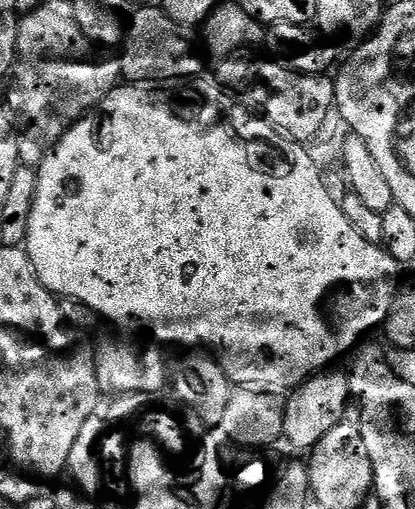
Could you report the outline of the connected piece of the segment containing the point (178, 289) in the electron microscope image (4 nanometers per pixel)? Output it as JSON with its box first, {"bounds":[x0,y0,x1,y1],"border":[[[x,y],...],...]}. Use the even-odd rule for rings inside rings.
{"bounds":[22,83,398,390],"border":[[[215,83],[204,84],[200,88],[200,92],[151,92],[148,86],[116,86],[112,92],[106,94],[99,104],[90,112],[84,113],[83,117],[63,129],[59,139],[55,141],[45,151],[43,160],[36,168],[36,193],[32,199],[32,208],[28,211],[28,225],[26,226],[26,234],[24,235],[24,243],[22,245],[27,252],[30,262],[34,266],[34,270],[38,274],[38,278],[42,282],[42,286],[46,286],[46,290],[50,290],[53,296],[63,298],[69,296],[78,302],[86,302],[86,306],[90,306],[90,310],[94,310],[97,317],[108,320],[117,320],[118,323],[124,324],[127,320],[133,320],[136,324],[141,324],[144,328],[152,331],[151,339],[164,344],[181,344],[184,350],[192,350],[195,344],[201,344],[201,349],[207,350],[214,357],[217,364],[220,365],[222,371],[228,375],[228,379],[236,386],[271,386],[276,390],[295,389],[304,383],[310,376],[316,375],[317,372],[327,369],[336,359],[347,357],[357,344],[365,339],[367,332],[372,332],[383,325],[384,320],[388,317],[388,312],[392,309],[392,297],[395,296],[398,287],[398,265],[394,258],[390,258],[390,254],[380,244],[371,244],[366,238],[362,238],[362,234],[358,234],[358,230],[354,230],[354,226],[350,226],[350,222],[346,218],[346,214],[342,214],[340,209],[340,201],[330,189],[324,185],[324,180],[320,177],[320,168],[316,165],[316,160],[307,152],[305,145],[300,142],[293,142],[287,136],[280,135],[263,116],[257,114],[253,109],[245,108],[243,104],[239,104],[236,97],[225,92],[223,88]]]}

